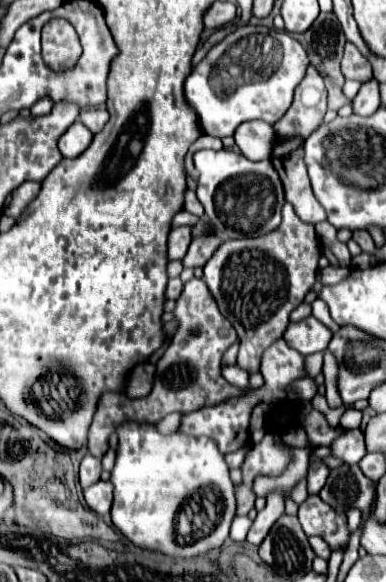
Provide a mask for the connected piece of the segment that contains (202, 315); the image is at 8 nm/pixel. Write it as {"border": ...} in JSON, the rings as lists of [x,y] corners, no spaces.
{"border":[[[190,279],[184,285],[180,297],[176,299],[174,319],[178,321],[178,327],[164,355],[156,363],[152,391],[140,399],[130,399],[124,393],[102,393],[86,441],[88,453],[94,457],[102,459],[108,451],[110,433],[114,433],[122,421],[158,423],[168,413],[190,413],[206,405],[216,405],[232,395],[232,385],[228,385],[228,381],[220,375],[220,359],[224,351],[238,341],[238,335],[230,321],[226,321],[226,317],[218,311],[218,305],[202,279]]]}

